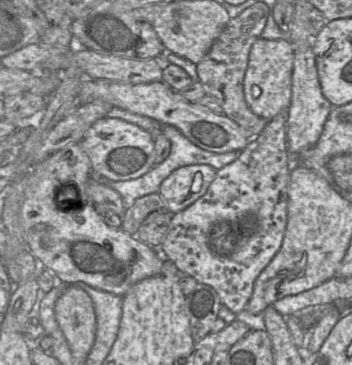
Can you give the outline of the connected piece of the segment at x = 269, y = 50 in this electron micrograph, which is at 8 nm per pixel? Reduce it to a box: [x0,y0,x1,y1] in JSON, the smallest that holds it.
[244,39,294,121]

